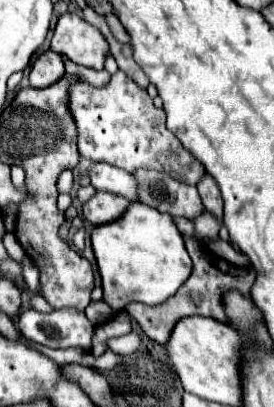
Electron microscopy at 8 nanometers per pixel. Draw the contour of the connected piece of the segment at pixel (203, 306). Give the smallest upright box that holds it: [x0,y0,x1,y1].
[125,234,255,344]

